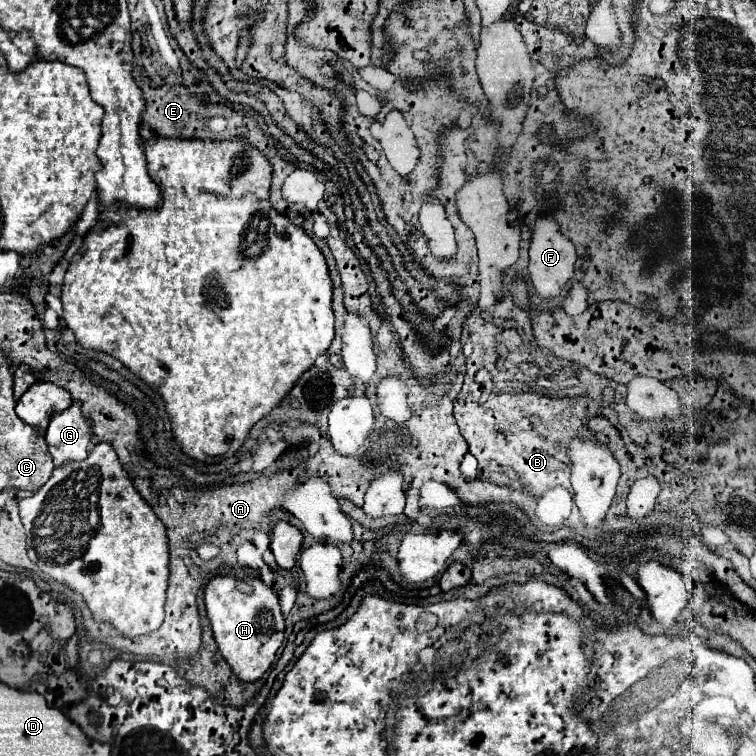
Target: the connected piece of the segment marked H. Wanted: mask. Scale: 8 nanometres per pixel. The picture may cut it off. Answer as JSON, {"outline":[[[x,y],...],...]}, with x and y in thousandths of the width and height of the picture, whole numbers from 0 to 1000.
{"outline":[[[288,761],[275,769],[270,779],[270,798],[288,858],[304,877],[307,888],[320,901],[344,898],[365,874],[365,861],[376,845],[376,819],[362,779],[357,779],[347,766]]]}

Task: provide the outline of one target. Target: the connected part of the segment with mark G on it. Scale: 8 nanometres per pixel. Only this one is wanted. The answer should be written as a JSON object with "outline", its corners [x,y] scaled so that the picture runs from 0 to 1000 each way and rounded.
{"outline":[[[95,533],[90,541],[74,549],[74,554],[69,554],[61,570],[61,586],[66,591],[71,615],[114,607],[119,578],[122,557],[108,546],[106,533]]]}

